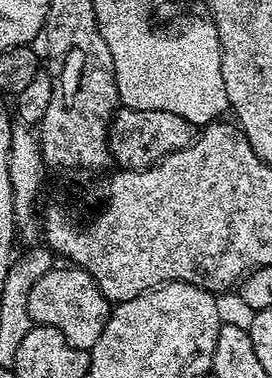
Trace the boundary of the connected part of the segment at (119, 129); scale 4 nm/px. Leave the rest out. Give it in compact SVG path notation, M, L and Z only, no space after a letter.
M120 107L116 109L111 128L107 131L107 142L116 166L123 169L149 169L191 144L196 136L196 126L170 111L141 111Z

